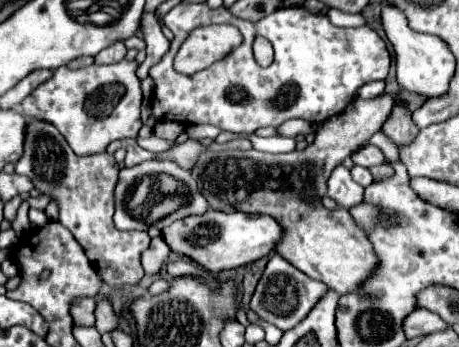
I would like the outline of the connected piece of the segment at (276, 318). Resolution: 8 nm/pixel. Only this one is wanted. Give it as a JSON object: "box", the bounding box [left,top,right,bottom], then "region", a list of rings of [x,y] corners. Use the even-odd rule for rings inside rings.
{"box":[250,253,326,331],"region":[[[274,253],[266,263],[262,279],[258,281],[258,287],[250,301],[250,309],[256,311],[264,321],[280,327],[282,331],[288,331],[294,325],[298,325],[298,321],[302,321],[306,313],[310,313],[310,309],[318,303],[318,297],[322,297],[326,289],[326,285],[306,277],[302,271],[298,271],[294,265],[290,265],[286,259]]]}

